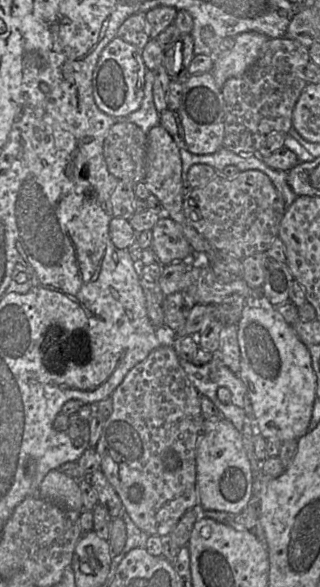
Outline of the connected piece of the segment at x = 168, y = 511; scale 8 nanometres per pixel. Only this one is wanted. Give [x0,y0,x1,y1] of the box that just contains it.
[94,345,204,537]

